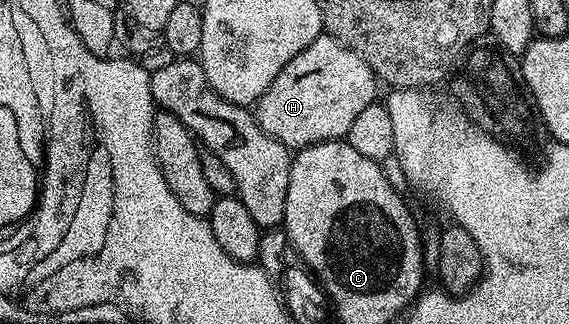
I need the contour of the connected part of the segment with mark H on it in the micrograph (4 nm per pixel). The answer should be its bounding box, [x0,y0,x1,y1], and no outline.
[256,33,376,149]

